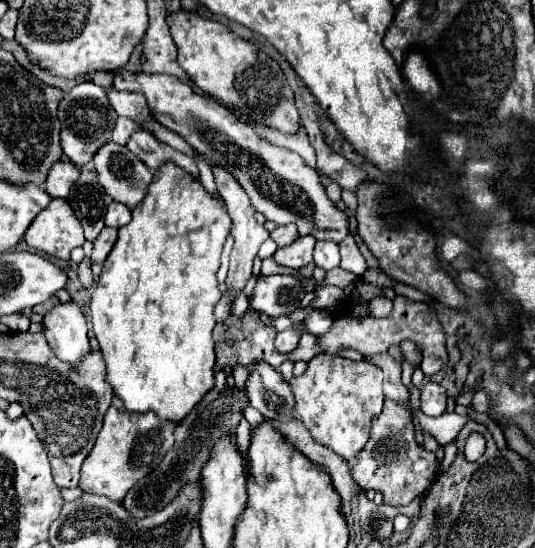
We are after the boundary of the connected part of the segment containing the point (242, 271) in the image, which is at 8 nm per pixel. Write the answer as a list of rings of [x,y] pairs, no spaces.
[[[201,154],[201,158],[205,158],[205,162],[211,166],[213,176],[215,176],[215,184],[217,184],[217,190],[219,190],[221,198],[225,200],[227,212],[229,212],[231,222],[233,222],[233,226],[231,226],[231,236],[235,238],[235,246],[233,246],[233,252],[231,252],[231,266],[229,266],[229,276],[227,276],[227,290],[225,290],[221,302],[215,306],[215,318],[217,318],[217,322],[223,322],[223,320],[229,316],[231,302],[233,302],[233,298],[231,298],[231,288],[233,288],[233,290],[241,290],[241,288],[247,284],[247,280],[251,278],[251,266],[253,266],[253,260],[255,260],[255,256],[257,256],[257,250],[259,250],[259,246],[263,244],[263,240],[269,238],[269,232],[267,232],[261,224],[257,224],[257,220],[255,220],[255,216],[253,216],[253,214],[255,214],[255,208],[253,208],[253,204],[251,204],[247,192],[243,192],[241,184],[239,184],[225,168],[219,168],[219,164],[211,164],[211,160],[207,160],[207,156]]]

